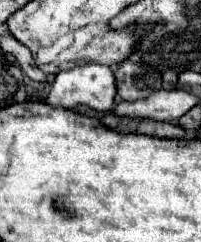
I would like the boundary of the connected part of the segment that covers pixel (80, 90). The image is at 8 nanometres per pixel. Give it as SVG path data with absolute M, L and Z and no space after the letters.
M86 64L58 72L46 104L54 108L74 108L86 104L98 112L110 112L116 96L116 78L108 66Z

